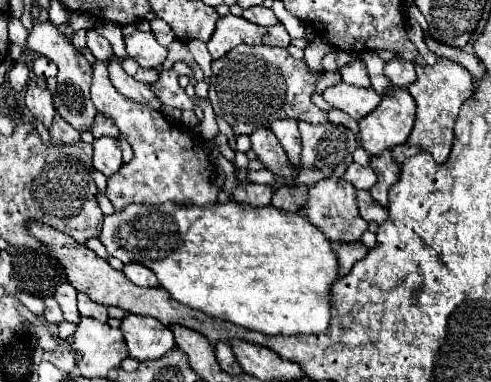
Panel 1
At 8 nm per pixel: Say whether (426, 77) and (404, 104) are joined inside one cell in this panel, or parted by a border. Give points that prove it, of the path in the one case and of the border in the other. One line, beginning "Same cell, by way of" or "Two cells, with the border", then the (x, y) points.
Two cells, with the border (406, 144), (407, 138), (409, 138), (411, 130), (413, 130), (416, 116), (416, 102), (407, 90), (407, 87)

